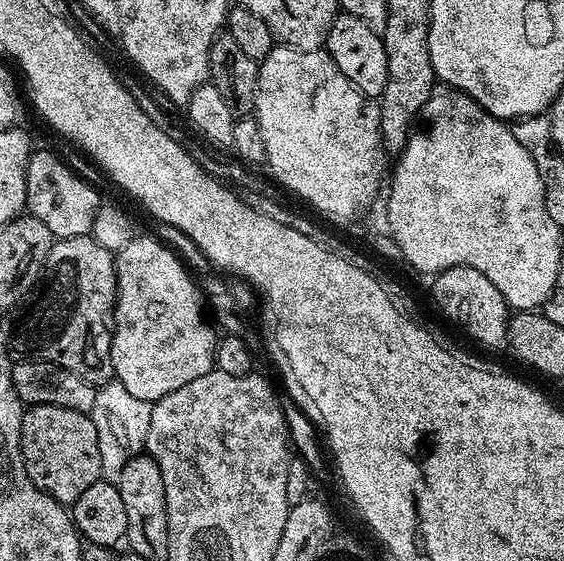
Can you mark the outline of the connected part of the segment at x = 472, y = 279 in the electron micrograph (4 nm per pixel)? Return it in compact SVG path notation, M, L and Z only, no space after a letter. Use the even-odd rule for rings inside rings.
M452 267L441 271L432 280L433 299L437 307L457 327L462 327L471 338L485 347L506 346L509 337L511 308L506 303L503 293L479 273L479 269L470 267Z

